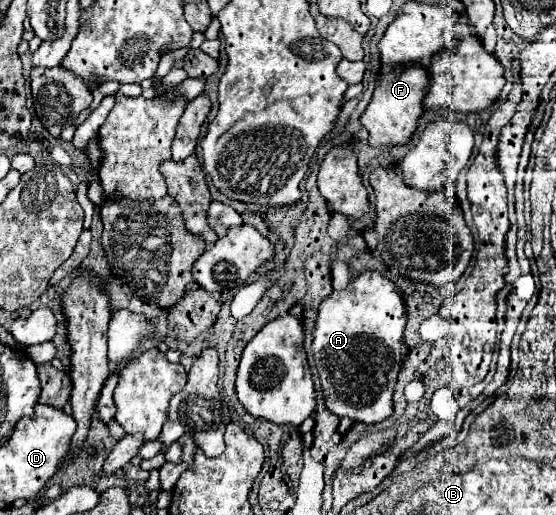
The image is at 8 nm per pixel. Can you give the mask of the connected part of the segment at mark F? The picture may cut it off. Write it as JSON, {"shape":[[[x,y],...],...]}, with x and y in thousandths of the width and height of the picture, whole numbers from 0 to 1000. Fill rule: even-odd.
{"shape":[[[743,124],[739,132],[703,132],[696,144],[685,144],[682,167],[671,179],[671,190],[649,225],[649,241],[664,256],[660,276],[674,283],[725,283],[736,280],[743,256],[750,252],[750,233],[761,221],[761,190],[768,183],[768,140],[764,132]]]}

